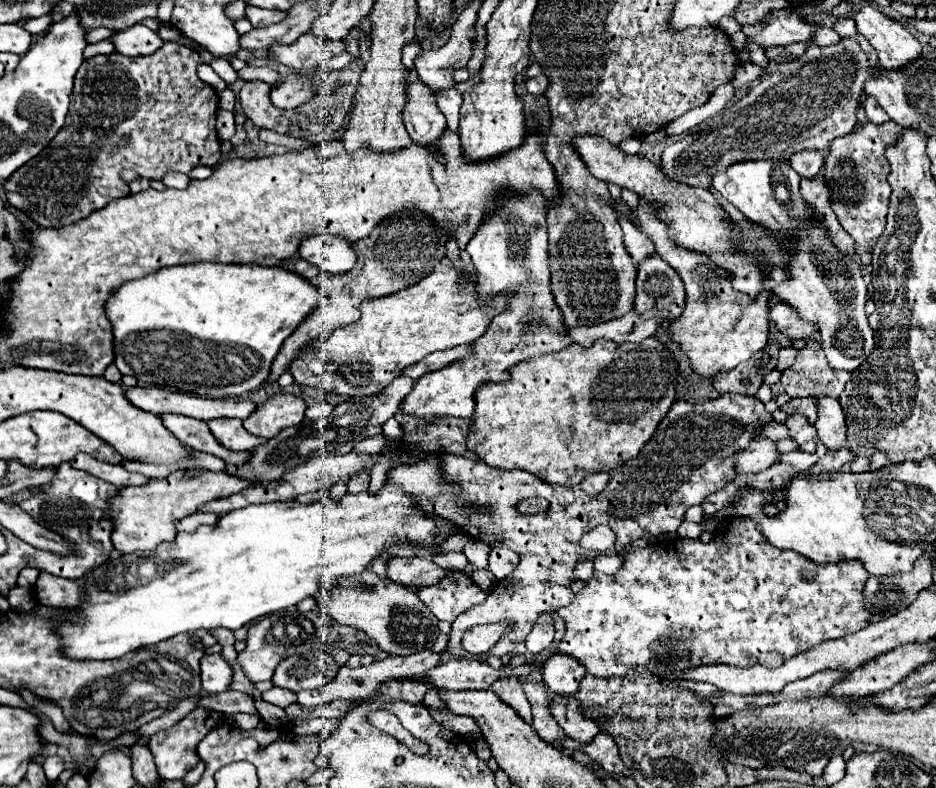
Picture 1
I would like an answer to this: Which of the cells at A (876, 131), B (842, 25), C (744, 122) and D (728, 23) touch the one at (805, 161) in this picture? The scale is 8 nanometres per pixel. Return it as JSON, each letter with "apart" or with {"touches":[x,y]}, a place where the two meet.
{"A":{"touches":[822,161]},"B":"apart","C":{"touches":[807,149]},"D":"apart"}

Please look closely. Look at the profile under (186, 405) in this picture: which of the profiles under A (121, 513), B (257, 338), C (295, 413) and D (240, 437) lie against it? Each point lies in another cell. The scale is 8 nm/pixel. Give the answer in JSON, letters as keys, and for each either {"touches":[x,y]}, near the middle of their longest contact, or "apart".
{"A":"apart","B":{"touches":[196,395]},"C":{"touches":[251,412]},"D":{"touches":[226,417]}}

